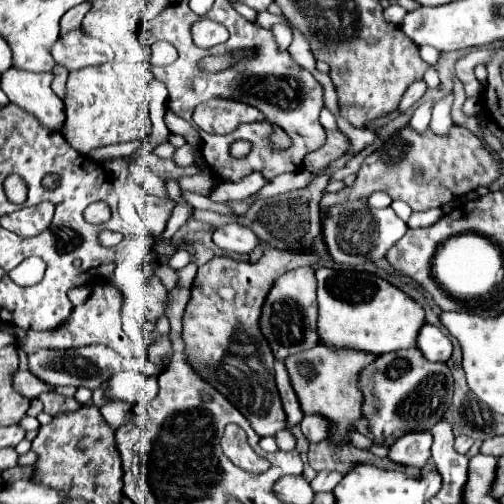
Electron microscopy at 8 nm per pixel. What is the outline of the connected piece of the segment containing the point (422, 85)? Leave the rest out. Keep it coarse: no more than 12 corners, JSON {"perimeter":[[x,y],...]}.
{"perimeter":[[423,79],[407,89],[398,110],[405,111],[427,91]]}

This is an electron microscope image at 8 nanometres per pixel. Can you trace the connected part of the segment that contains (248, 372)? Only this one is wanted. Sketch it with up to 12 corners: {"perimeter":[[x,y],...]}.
{"perimeter":[[327,259],[201,265],[183,315],[199,375],[267,437],[287,427],[259,329],[275,279]]}

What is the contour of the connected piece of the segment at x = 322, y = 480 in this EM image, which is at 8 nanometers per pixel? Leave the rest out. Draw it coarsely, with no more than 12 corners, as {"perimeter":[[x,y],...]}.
{"perimeter":[[321,471],[313,479],[315,491],[333,491],[343,475],[339,471]]}

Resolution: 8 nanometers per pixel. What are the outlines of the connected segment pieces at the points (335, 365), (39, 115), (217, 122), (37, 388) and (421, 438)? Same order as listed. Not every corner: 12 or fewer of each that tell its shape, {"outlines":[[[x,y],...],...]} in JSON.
{"outlines":[[[325,343],[285,359],[305,415],[359,419],[361,371],[377,359]],[[9,69],[3,91],[11,103],[59,131],[65,105],[51,73]],[[209,99],[193,121],[207,133],[231,133],[263,115],[233,99]],[[17,371],[15,389],[29,399],[55,391],[31,371]],[[429,431],[405,433],[389,445],[389,459],[425,467]]]}

